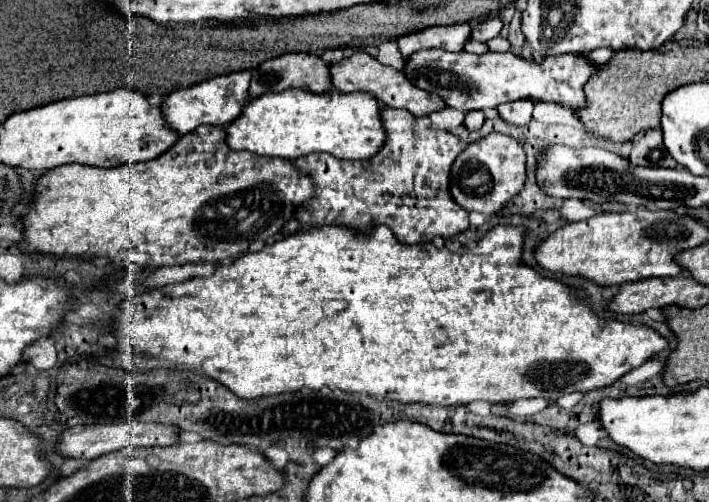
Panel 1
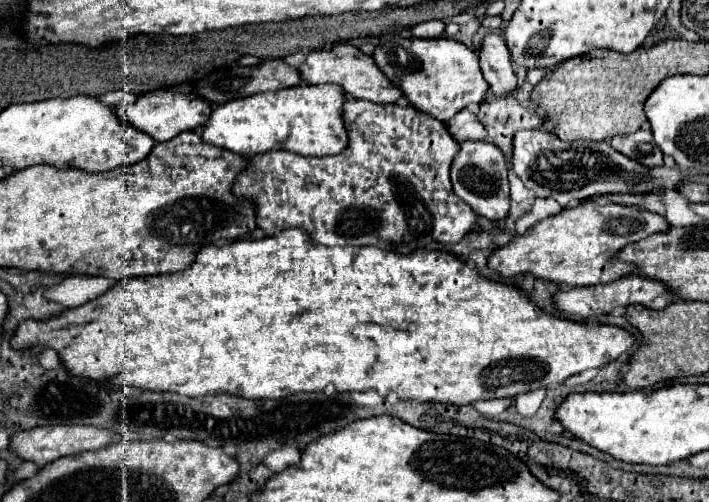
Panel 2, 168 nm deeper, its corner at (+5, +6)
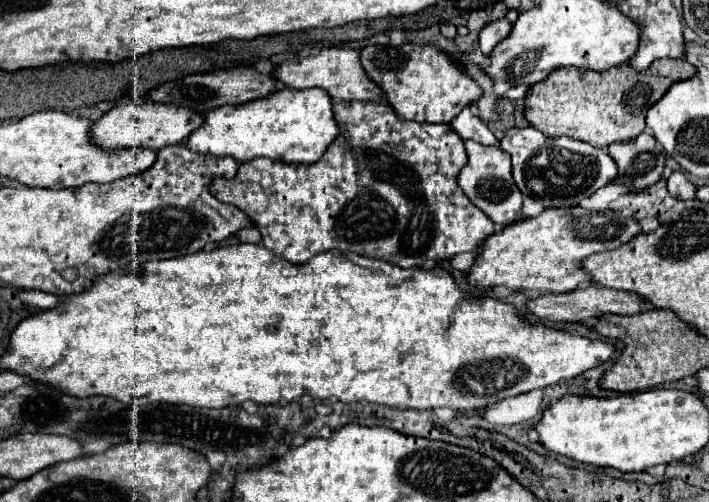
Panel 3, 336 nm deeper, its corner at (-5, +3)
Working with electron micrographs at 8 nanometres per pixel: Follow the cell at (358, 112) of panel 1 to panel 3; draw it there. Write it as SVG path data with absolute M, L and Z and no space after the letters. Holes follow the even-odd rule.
M279 89L273 95L243 105L227 105L209 111L203 127L191 133L187 145L199 153L231 155L239 163L255 157L283 159L287 163L317 163L337 139L339 125L333 115L331 97L323 89Z

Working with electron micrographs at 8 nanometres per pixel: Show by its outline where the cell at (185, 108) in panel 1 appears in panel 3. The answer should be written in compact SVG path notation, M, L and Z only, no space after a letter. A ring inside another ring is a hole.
M127 103L117 105L109 113L105 113L99 121L93 123L93 139L99 145L107 145L107 149L121 149L121 147L149 147L159 151L161 147L185 143L187 137L203 125L203 117L191 109L177 107L177 105L163 105L163 103Z

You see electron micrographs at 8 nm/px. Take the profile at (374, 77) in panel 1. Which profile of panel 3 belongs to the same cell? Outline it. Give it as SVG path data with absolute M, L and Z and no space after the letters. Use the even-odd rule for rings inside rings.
M327 47L319 55L309 57L293 57L289 61L283 61L279 67L275 67L273 75L293 89L309 89L309 87L321 87L325 89L331 99L343 99L343 101L377 101L385 97L383 89L369 79L365 73L359 53L349 47Z

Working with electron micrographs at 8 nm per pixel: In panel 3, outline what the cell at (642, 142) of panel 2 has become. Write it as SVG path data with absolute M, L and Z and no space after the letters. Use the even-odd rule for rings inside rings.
M641 133L631 141L611 143L609 155L619 167L619 179L615 179L615 183L625 183L631 189L641 191L663 177L665 155L649 133Z

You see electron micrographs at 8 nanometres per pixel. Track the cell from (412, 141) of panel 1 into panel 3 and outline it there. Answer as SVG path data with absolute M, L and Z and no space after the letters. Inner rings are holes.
M335 101L333 103L333 113L335 113L335 119L341 127L341 135L327 149L327 155L323 155L323 159L319 159L319 163L299 165L299 163L283 163L283 161L273 161L273 159L251 159L251 163L241 163L239 165L239 171L233 179L229 179L229 181L227 179L217 179L213 183L211 193L217 199L221 199L223 203L231 203L231 205L239 207L241 211L245 211L253 219L255 227L263 235L263 245L265 247L271 247L277 255L283 255L283 259L287 259L291 263L305 263L307 259L311 259L317 253L323 253L323 251L329 251L329 249L341 249L341 251L355 251L355 253L369 255L369 257L379 257L379 259L393 259L399 253L399 261L397 261L399 267L421 267L429 261L449 259L449 257L455 257L457 253L471 251L485 237L495 233L491 219L487 219L487 215L483 215L483 211L479 211L479 207L475 207L463 195L461 187L457 185L457 175L459 175L461 167L467 163L467 153L465 153L463 139L449 125L429 125L429 123L407 121L407 119L395 115L395 109L387 101Z

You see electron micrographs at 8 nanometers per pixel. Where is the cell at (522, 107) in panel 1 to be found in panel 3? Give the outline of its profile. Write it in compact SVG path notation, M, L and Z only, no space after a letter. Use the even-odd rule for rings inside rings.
M499 19L493 23L487 23L485 29L481 29L479 33L479 47L483 51L483 55L491 55L493 49L511 33L511 25L507 19Z

